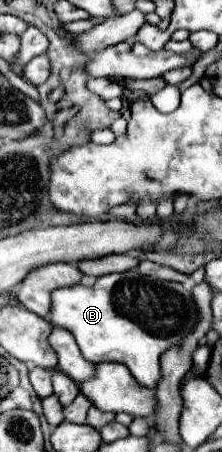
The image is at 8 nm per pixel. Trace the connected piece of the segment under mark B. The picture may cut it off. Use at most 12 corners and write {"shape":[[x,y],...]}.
{"shape":[[137,270],[53,292],[51,324],[147,388],[199,322],[189,290]]}

